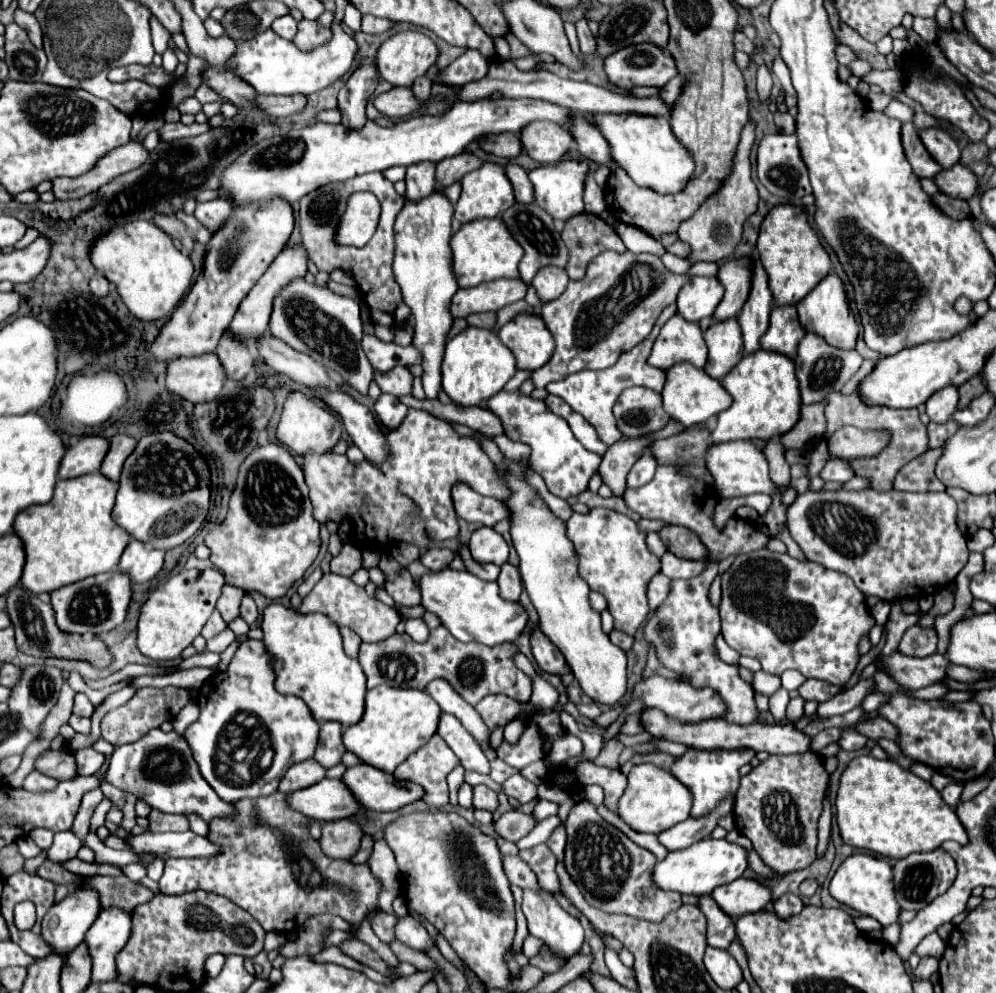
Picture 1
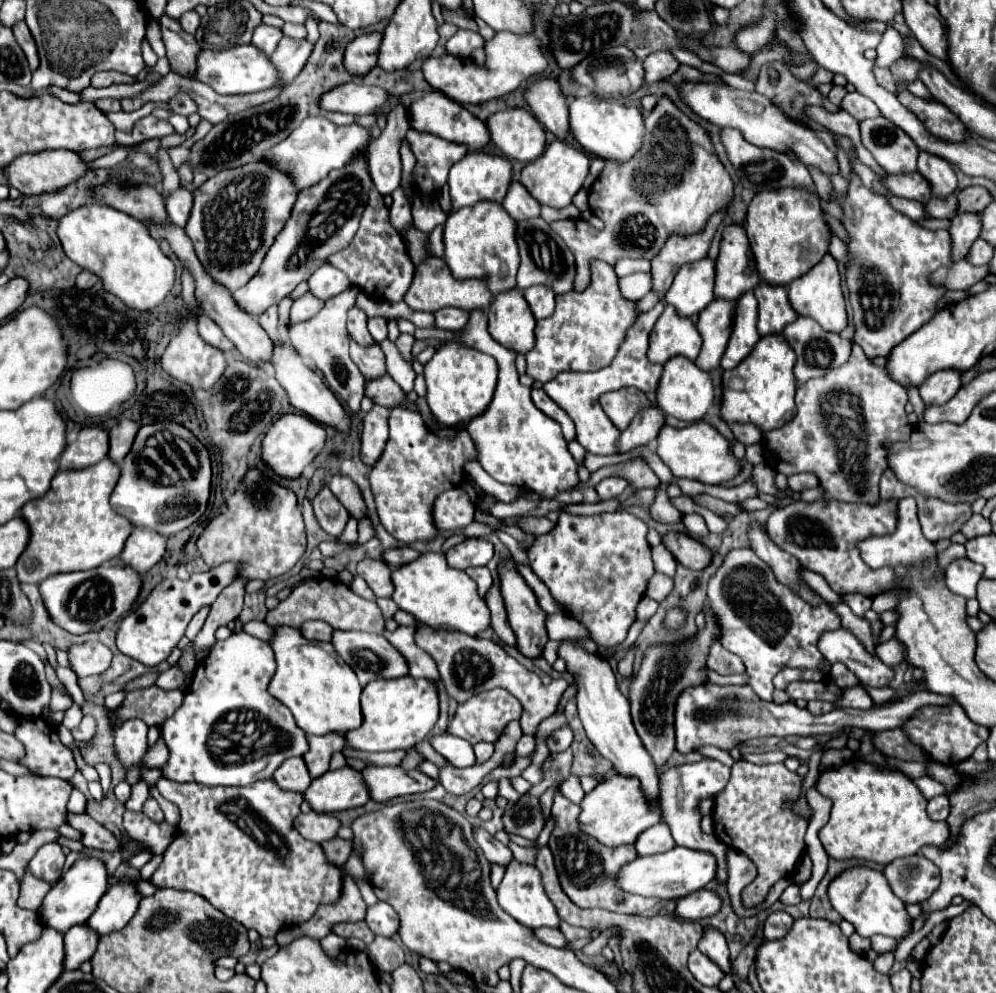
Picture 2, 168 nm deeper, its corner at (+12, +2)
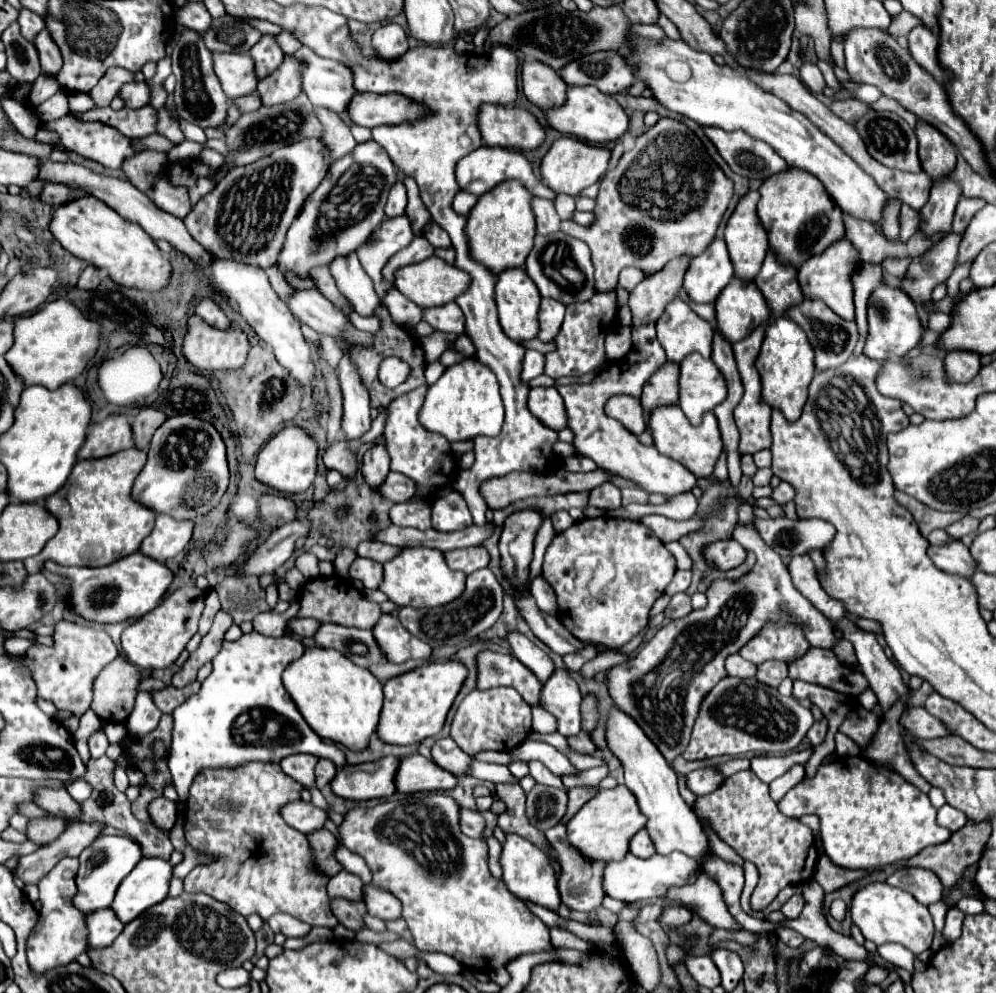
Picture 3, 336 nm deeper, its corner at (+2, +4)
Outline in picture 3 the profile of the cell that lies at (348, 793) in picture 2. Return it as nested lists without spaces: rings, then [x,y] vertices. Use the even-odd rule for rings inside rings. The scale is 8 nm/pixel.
[[[394,755],[382,757],[374,763],[360,763],[360,765],[346,765],[338,771],[332,779],[332,791],[338,797],[350,801],[368,801],[390,797],[396,793],[394,777],[398,771],[400,759]]]

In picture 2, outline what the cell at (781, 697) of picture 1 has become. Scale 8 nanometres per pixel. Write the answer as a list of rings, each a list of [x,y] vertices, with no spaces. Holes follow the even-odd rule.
[[[732,549],[718,571],[708,581],[708,605],[720,627],[720,645],[736,653],[748,673],[754,693],[772,701],[774,675],[784,667],[822,671],[826,657],[818,649],[818,639],[826,631],[840,629],[840,615],[828,603],[810,605],[798,591],[782,585],[772,567],[752,549]]]

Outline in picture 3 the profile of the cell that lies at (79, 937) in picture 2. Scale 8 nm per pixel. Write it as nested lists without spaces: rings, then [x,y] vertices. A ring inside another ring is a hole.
[[[110,907],[88,913],[86,923],[88,923],[88,931],[90,931],[90,935],[88,935],[90,947],[110,945],[124,929],[124,923],[116,917],[116,913]]]

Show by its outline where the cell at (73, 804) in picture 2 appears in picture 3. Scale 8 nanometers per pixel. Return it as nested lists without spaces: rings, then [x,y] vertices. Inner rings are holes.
[[[82,779],[72,781],[66,785],[66,791],[76,799],[76,801],[86,801],[86,797],[90,797],[90,785]]]

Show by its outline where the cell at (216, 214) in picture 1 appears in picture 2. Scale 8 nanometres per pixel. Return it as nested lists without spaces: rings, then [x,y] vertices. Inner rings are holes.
[[[178,187],[166,201],[166,209],[168,209],[168,217],[170,217],[170,223],[174,223],[176,227],[184,229],[186,223],[188,223],[188,217],[190,217],[190,211],[192,211],[192,205],[194,205],[194,197],[190,191]]]

